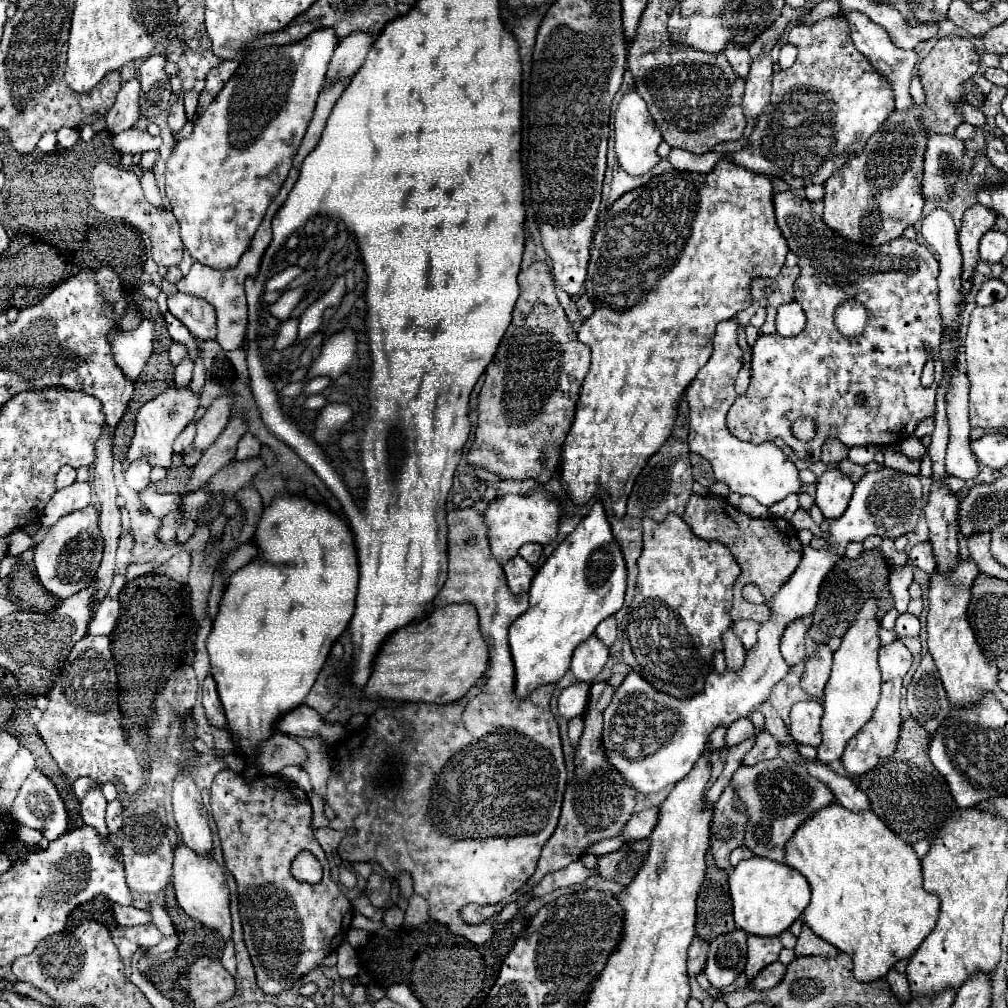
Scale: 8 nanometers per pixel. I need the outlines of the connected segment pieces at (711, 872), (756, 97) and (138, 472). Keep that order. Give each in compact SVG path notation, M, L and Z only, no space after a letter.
M707 853L707 873L697 897L697 935L705 941L713 941L717 935L729 933L735 929L733 923L733 905L729 897L727 871L717 869L711 863Z
M761 53L751 61L751 69L747 75L747 87L743 95L743 111L747 119L757 119L771 95L771 75L773 75L773 59L767 53Z
M139 459L139 461L133 461L125 471L125 481L133 491L141 491L149 485L149 475L151 475L151 465Z

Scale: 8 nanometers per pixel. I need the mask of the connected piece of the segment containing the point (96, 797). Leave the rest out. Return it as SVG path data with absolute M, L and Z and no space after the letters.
M97 783L97 787L91 789L81 801L81 819L85 825L93 827L97 833L103 833L103 837L109 835L105 825L105 807L107 807L107 801L103 799L101 785Z

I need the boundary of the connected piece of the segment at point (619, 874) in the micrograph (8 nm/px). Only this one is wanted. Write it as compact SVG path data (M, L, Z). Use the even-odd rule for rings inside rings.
M639 839L639 841L627 843L625 847L621 847L615 853L601 855L597 873L603 879L613 879L621 885L629 885L635 879L637 869L647 861L649 847L651 847L649 839ZM637 863L639 863L639 867L637 867Z

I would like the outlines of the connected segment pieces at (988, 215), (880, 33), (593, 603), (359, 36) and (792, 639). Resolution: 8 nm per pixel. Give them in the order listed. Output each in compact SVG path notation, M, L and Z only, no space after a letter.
M975 203L971 209L967 209L963 217L963 225L959 231L959 245L963 253L963 283L961 283L961 295L965 297L971 289L971 277L975 271L975 265L979 261L979 237L993 229L995 225L995 213L991 209L983 209L983 205Z
M841 11L841 15L845 15L847 21L849 21L851 39L853 39L853 43L855 43L855 47L857 47L857 49L873 63L873 67L891 83L893 93L895 93L895 109L905 113L905 111L911 107L911 103L913 103L913 99L911 99L911 95L909 95L909 83L911 83L911 71L913 71L913 67L915 67L919 55L917 55L915 51L905 51L905 49L895 47L893 41L889 39L887 31L885 31L883 27L875 25L873 21L869 21L863 13L857 13L857 11L853 11L853 13L843 13L843 11Z
M595 503L589 515L567 535L567 539L553 551L553 555L537 571L529 589L529 609L509 629L509 645L515 663L515 693L527 697L533 689L547 683L557 683L567 671L575 647L593 635L595 627L609 615L617 613L625 601L627 567L617 539L611 535L611 525L601 503Z
M355 31L351 33L351 37L345 37L343 41L339 41L335 55L329 63L325 85L337 79L349 79L351 75L355 75L363 65L371 45L373 45L373 37L371 33L365 33L365 31Z
M805 619L793 621L785 629L781 637L781 655L787 661L787 665L795 667L799 661L805 659L805 631L807 631Z

